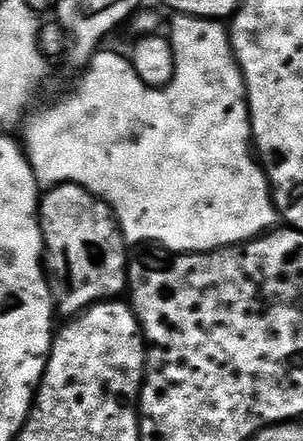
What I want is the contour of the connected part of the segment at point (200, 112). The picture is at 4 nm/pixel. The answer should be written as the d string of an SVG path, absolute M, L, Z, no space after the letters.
M172 16L169 40L175 52L175 70L173 79L164 89L154 89L145 83L133 71L130 60L119 53L100 51L91 58L91 62L82 70L75 90L64 101L55 101L44 109L39 109L23 125L21 144L29 163L35 172L40 187L56 185L79 185L88 189L94 197L99 197L108 207L119 224L123 237L132 246L158 247L168 253L211 253L215 249L224 249L227 245L243 245L255 237L276 228L277 210L271 198L271 183L256 154L253 152L251 136L251 112L247 106L247 85L243 81L243 72L239 69L239 61L232 50L230 30L221 21L201 19L200 17Z

